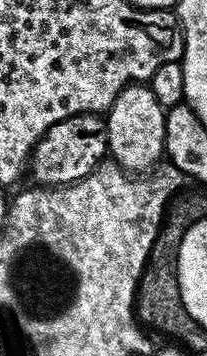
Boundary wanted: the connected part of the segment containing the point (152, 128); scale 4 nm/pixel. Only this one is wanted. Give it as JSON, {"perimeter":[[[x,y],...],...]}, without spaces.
{"perimeter":[[[145,83],[129,84],[122,90],[104,116],[108,134],[106,147],[113,163],[131,174],[149,173],[163,159],[166,151],[165,117],[166,109],[160,106],[160,102],[156,102],[156,94],[152,94],[152,90]]]}

